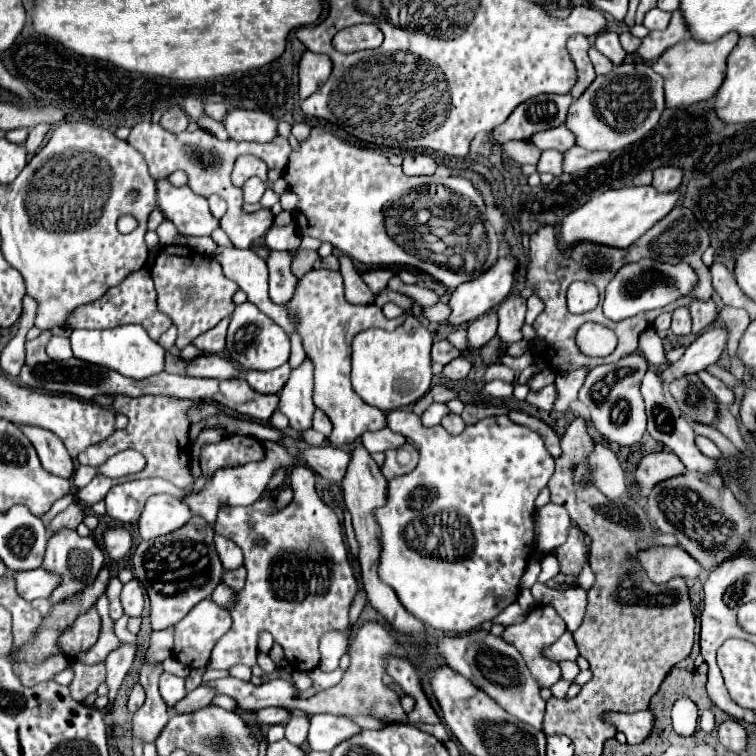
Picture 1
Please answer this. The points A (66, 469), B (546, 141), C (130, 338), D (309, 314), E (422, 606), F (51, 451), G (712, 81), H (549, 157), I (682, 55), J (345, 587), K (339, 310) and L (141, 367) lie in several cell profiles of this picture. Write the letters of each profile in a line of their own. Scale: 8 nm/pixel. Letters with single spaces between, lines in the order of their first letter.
A F
B
C L
D K
E
G I
H
J

